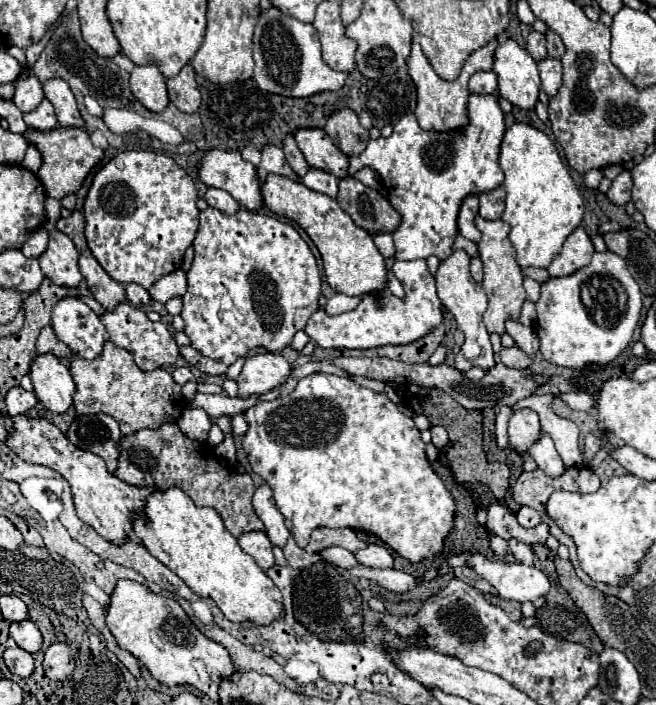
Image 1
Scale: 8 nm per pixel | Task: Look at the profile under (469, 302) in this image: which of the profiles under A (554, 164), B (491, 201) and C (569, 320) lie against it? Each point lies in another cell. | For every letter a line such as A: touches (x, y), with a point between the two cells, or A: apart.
A: apart
B: apart
C: apart

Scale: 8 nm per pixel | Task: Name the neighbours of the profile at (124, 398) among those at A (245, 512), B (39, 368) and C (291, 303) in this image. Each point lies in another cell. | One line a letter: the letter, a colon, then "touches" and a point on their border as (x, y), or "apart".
A: touches (150, 427)
B: touches (73, 381)
C: apart

